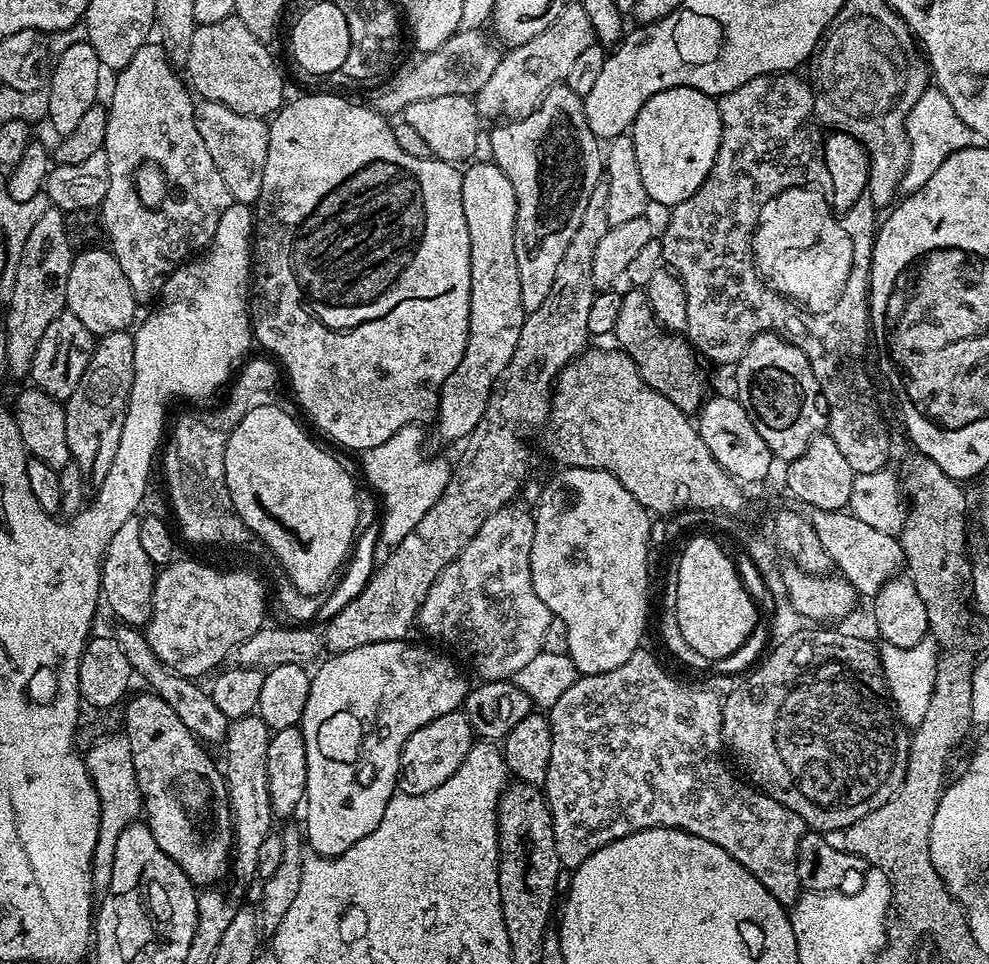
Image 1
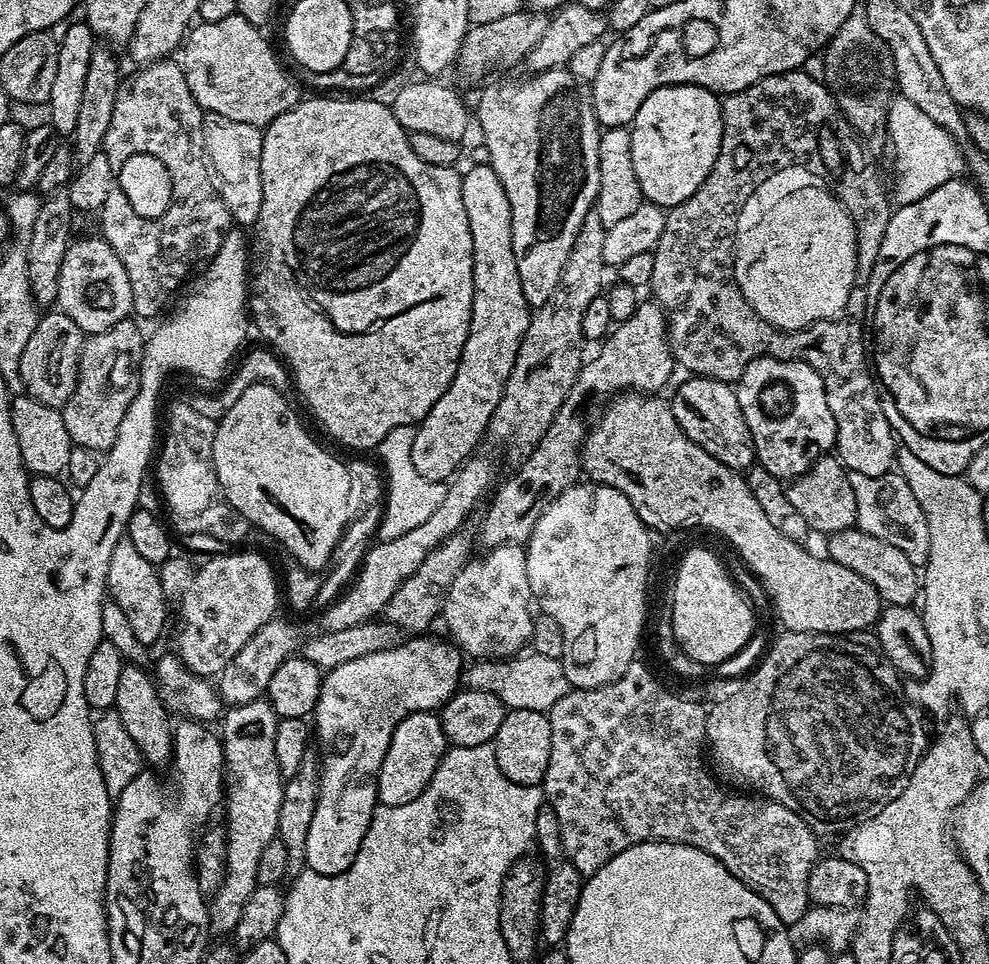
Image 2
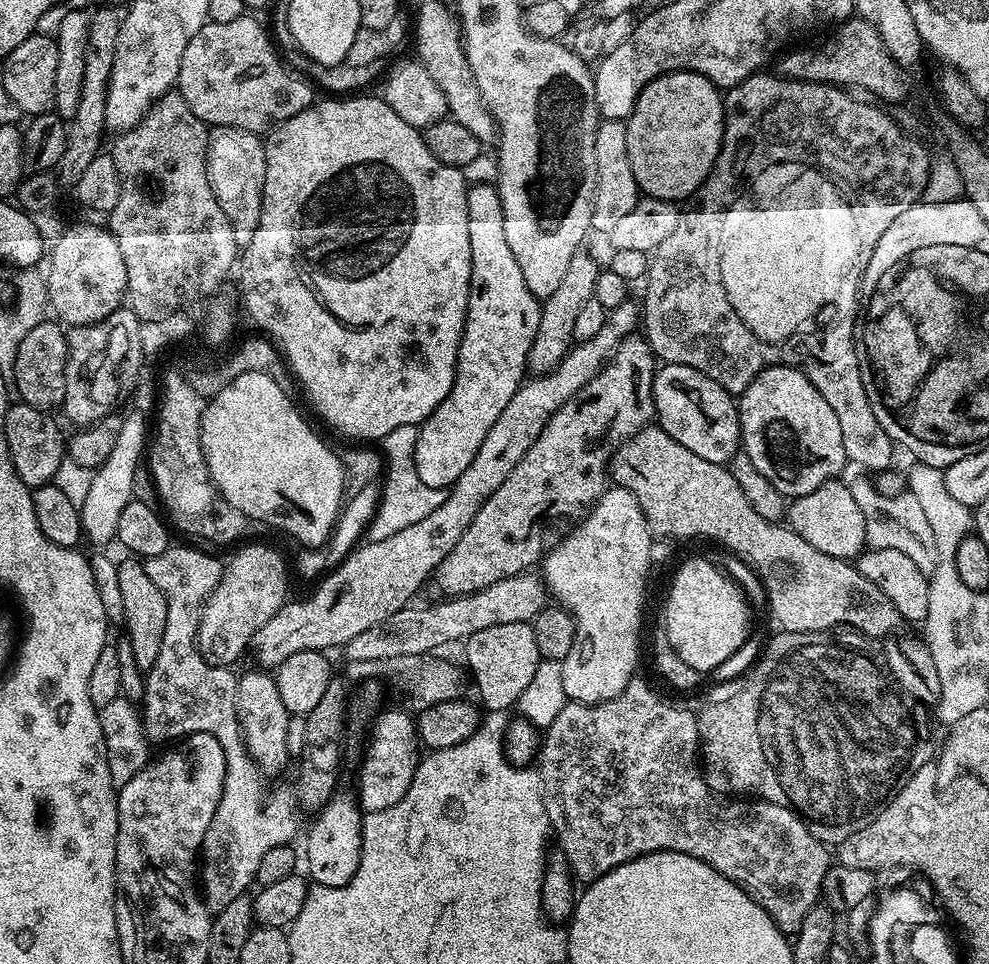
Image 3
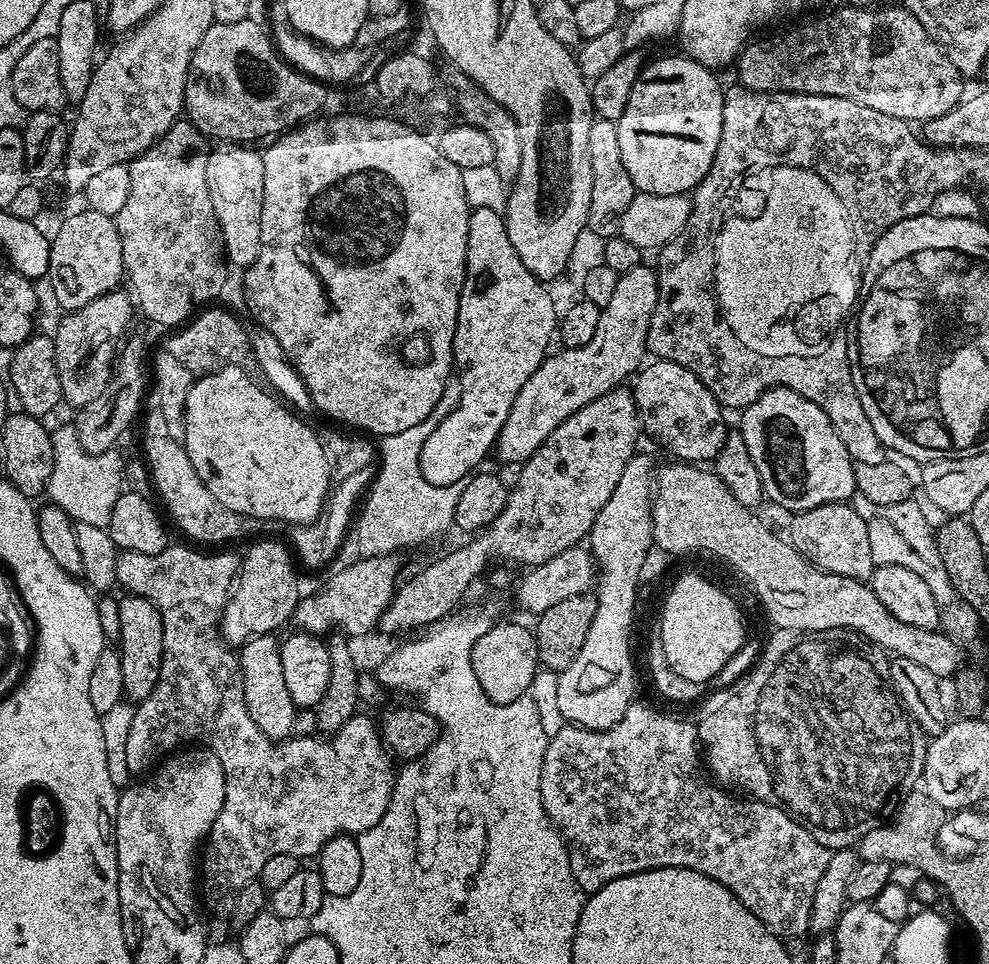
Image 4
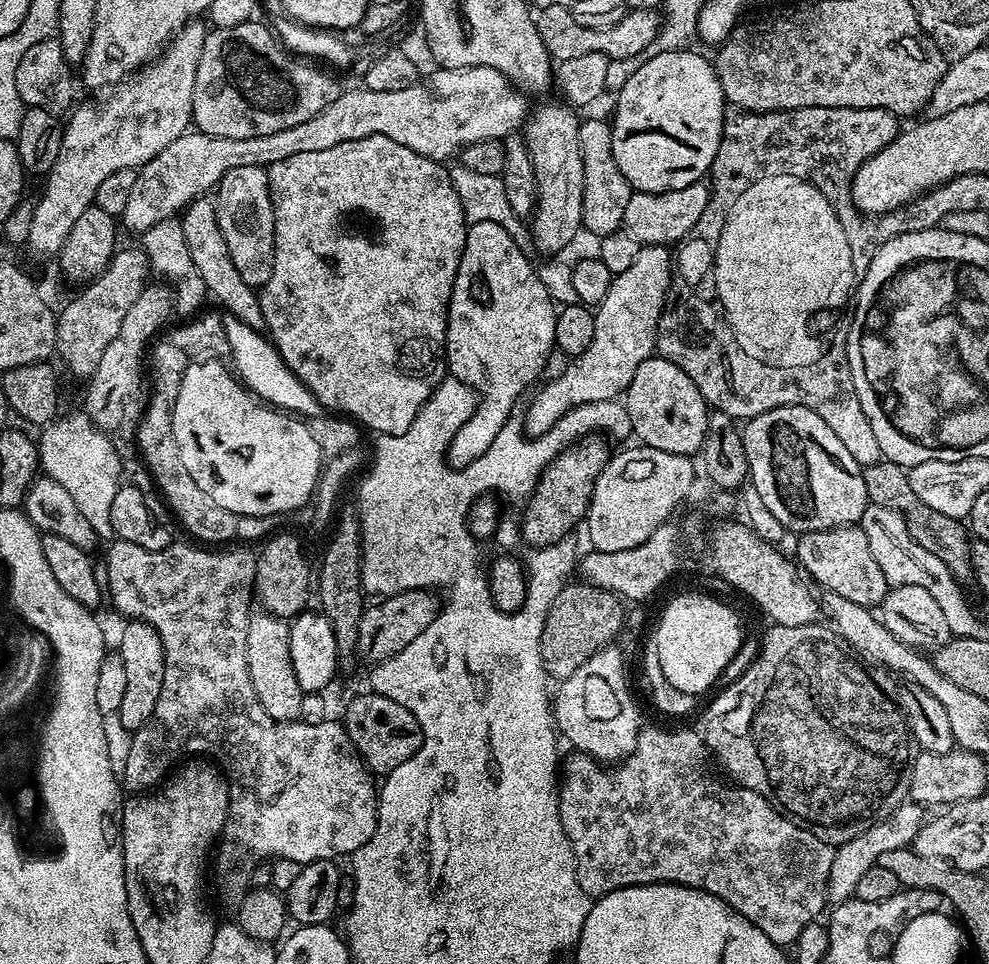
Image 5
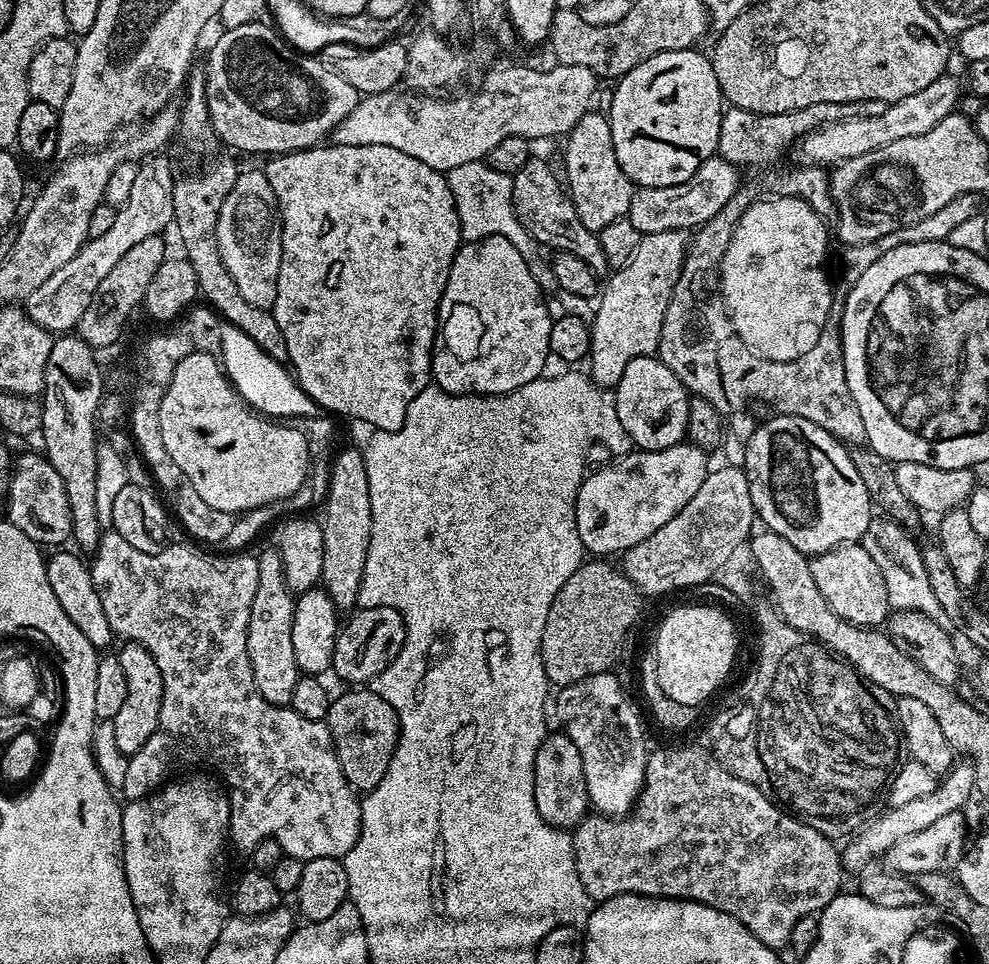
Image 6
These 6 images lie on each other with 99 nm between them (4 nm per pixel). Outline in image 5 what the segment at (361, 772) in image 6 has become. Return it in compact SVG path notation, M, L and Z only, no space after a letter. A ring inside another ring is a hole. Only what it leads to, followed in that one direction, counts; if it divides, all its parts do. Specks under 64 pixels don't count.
M365 690L344 708L342 723L356 753L373 773L387 774L394 766L402 766L420 748L424 735L418 726L418 718L406 706L398 706L394 698ZM380 772L380 773L379 773Z

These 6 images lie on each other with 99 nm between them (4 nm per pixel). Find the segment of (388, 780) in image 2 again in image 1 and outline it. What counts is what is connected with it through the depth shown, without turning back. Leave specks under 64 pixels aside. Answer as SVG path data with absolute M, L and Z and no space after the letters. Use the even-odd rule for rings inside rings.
M463 711L442 714L442 718L434 718L434 722L426 722L426 726L422 726L422 730L414 730L414 734L406 738L406 746L402 746L399 791L409 796L438 790L438 786L442 786L442 782L446 782L446 778L450 778L450 774L454 774L458 766L462 766L473 743L474 733Z

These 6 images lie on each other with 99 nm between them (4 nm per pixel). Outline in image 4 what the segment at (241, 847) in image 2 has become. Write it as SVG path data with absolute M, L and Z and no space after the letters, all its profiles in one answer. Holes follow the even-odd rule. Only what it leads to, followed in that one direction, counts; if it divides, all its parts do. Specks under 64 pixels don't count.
M275 635L255 636L239 645L238 655L242 670L242 690L246 698L246 710L258 725L258 730L272 740L287 740L292 736L294 714L298 711L290 689L286 687L286 677L282 674L281 641Z

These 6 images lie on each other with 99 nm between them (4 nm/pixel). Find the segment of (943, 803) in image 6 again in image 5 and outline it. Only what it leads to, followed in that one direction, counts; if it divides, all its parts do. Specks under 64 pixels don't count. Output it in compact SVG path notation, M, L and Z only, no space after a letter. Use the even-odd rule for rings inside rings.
M915 802L902 803L898 810L894 810L894 814L890 814L890 818L870 826L870 830L858 834L858 838L850 838L850 842L839 845L834 851L834 862L830 862L827 903L835 906L853 899L858 890L858 881L865 876L866 870L879 865L883 852L909 847L926 822L924 812L925 809Z

